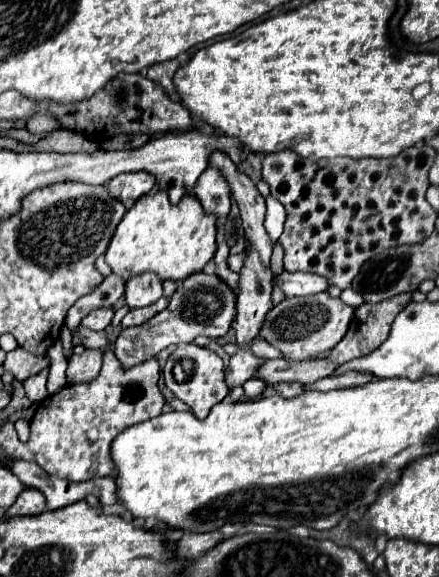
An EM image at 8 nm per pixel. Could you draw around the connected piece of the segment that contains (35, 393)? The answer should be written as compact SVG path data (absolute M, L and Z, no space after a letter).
M43 369L41 373L37 373L37 375L33 375L33 377L29 377L29 379L25 379L23 381L23 385L25 385L25 393L27 393L27 397L33 401L33 403L37 403L37 401L43 401L49 393L47 393L47 387L45 387L45 381L47 381L47 369Z

